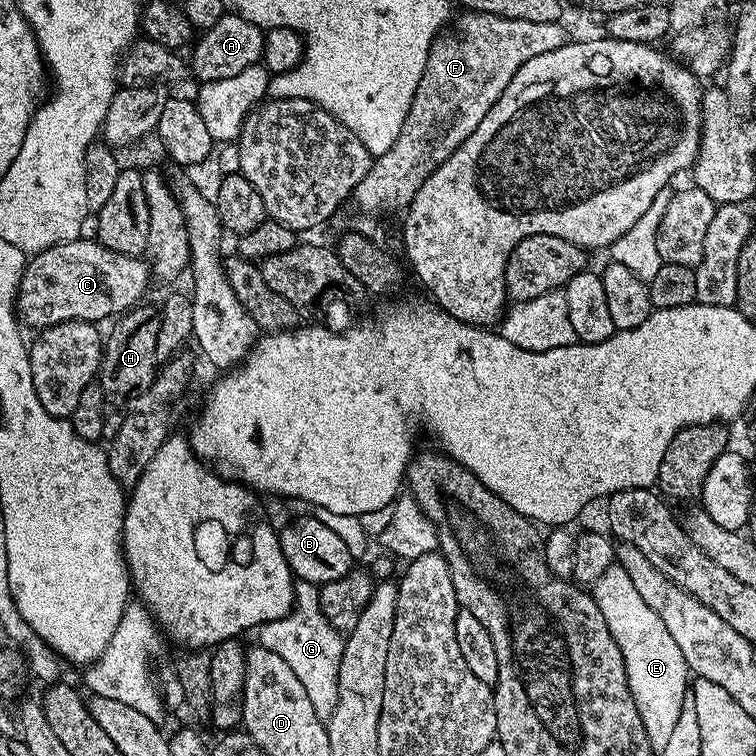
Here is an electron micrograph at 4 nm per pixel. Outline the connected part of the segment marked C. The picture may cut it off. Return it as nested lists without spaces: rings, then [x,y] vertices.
[[[84,239],[66,240],[62,244],[44,248],[41,252],[35,253],[24,267],[19,295],[21,297],[27,296],[32,309],[48,313],[49,323],[61,324],[67,320],[101,322],[100,320],[106,319],[107,316],[113,315],[112,317],[115,317],[117,314],[123,314],[128,309],[137,307],[143,301],[140,299],[143,298],[144,291],[148,288],[149,265],[147,268],[139,255],[127,256],[118,250],[101,244],[99,239]]]

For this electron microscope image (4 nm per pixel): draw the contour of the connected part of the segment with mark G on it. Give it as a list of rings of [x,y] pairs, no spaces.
[[[305,580],[293,585],[295,608],[281,619],[274,619],[261,625],[258,630],[261,647],[272,649],[298,677],[313,703],[314,712],[322,721],[327,721],[333,713],[338,698],[337,674],[343,652],[341,633],[335,631],[323,616],[319,606],[319,587]]]

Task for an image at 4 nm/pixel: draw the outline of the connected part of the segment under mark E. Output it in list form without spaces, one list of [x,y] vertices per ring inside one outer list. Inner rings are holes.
[[[615,563],[594,586],[594,595],[598,610],[610,626],[610,634],[622,650],[626,662],[628,685],[634,694],[634,700],[642,714],[646,734],[653,749],[661,750],[666,746],[669,735],[682,712],[683,695],[690,690],[690,671],[682,651],[678,648],[669,630],[658,616],[638,594],[637,587],[630,582],[623,566]]]

